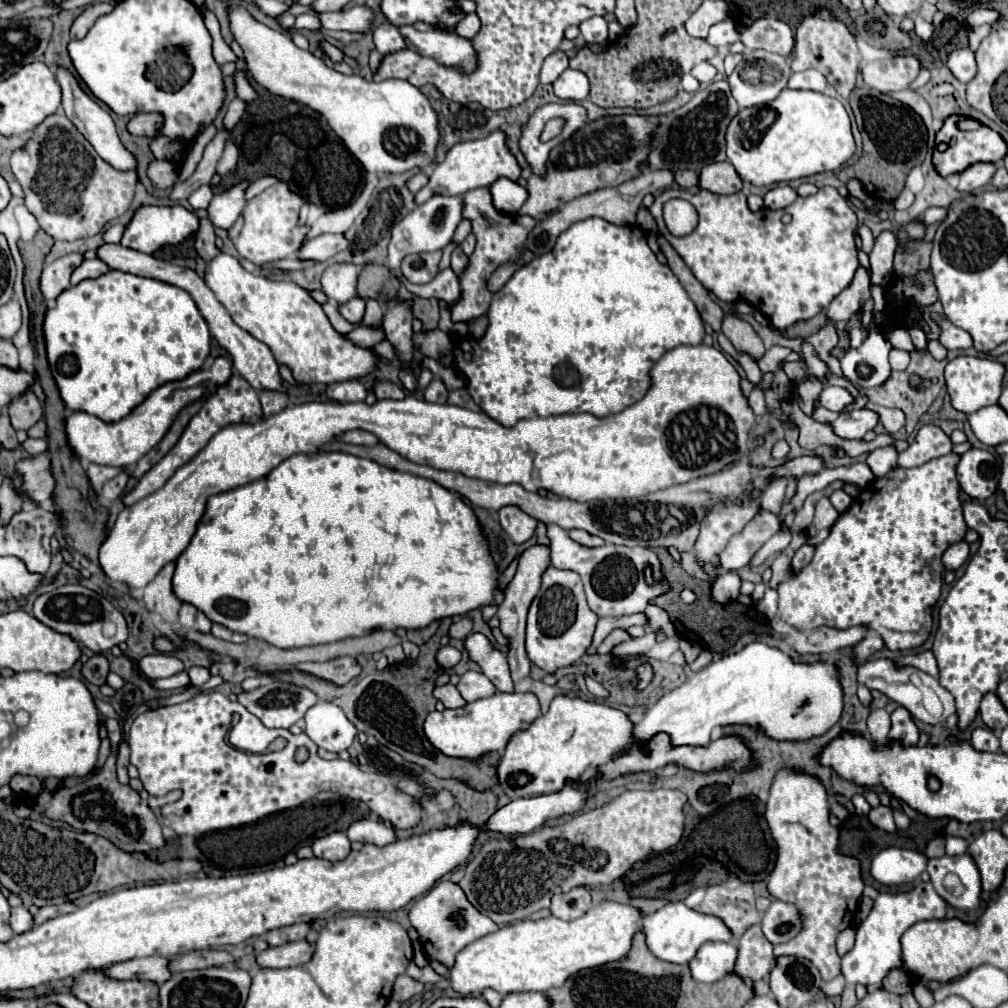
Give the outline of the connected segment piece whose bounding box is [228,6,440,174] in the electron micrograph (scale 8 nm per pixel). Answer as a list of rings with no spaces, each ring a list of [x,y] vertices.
[[[228,6],[228,20],[230,32],[244,50],[246,68],[254,80],[276,96],[306,104],[320,112],[366,170],[396,174],[414,166],[424,170],[434,162],[436,142],[440,138],[436,130],[436,112],[416,86],[404,80],[368,82],[362,76],[340,74],[308,50],[300,50],[280,30],[272,30],[258,22],[244,6]]]

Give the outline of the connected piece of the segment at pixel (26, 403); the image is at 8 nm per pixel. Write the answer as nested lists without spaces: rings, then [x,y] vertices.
[[[26,392],[18,400],[14,400],[8,412],[10,412],[10,422],[16,430],[28,430],[44,416],[44,408],[32,392]]]

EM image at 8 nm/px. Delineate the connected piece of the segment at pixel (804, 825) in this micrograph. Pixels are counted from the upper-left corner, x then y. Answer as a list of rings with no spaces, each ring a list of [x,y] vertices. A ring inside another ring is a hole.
[[[780,770],[772,782],[764,816],[778,848],[774,870],[766,878],[768,892],[776,900],[794,904],[802,920],[802,928],[792,940],[774,946],[774,956],[784,956],[784,954],[802,956],[810,960],[820,970],[822,980],[828,982],[840,974],[840,956],[836,954],[836,944],[834,944],[836,936],[852,924],[852,917],[856,912],[856,900],[860,900],[862,896],[864,884],[860,878],[860,862],[852,856],[838,854],[838,828],[830,824],[828,796],[824,786],[812,776],[806,776],[796,770]],[[848,896],[854,896],[854,910],[850,910],[848,906]]]

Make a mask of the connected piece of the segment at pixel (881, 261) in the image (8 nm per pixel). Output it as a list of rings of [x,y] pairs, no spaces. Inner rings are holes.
[[[889,230],[883,231],[875,240],[873,250],[869,254],[873,285],[877,285],[886,276],[892,274],[896,244],[895,235]]]

